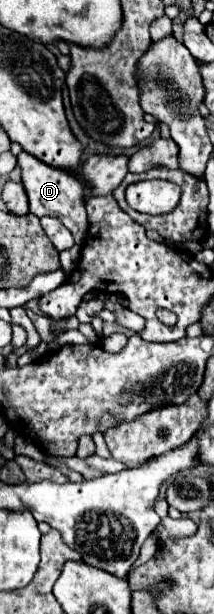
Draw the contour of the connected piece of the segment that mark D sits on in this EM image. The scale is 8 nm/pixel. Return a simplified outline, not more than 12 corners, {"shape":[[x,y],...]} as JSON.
{"shape":[[25,151],[17,157],[31,213],[55,217],[81,245],[81,181]]}

